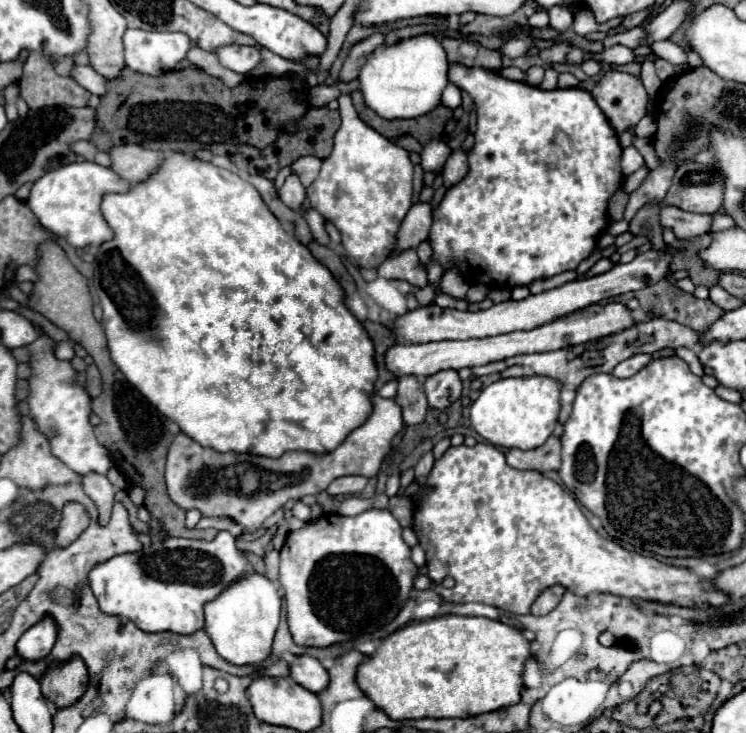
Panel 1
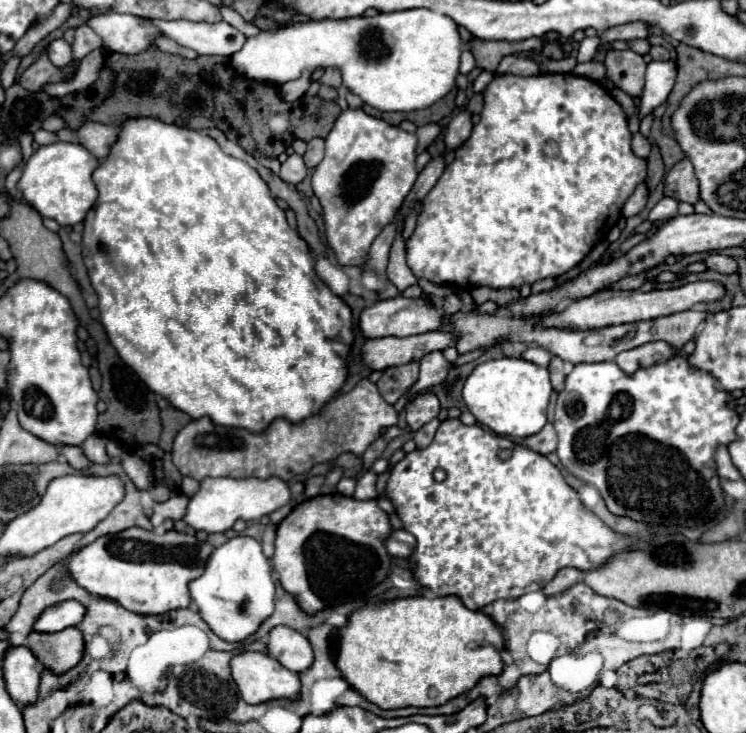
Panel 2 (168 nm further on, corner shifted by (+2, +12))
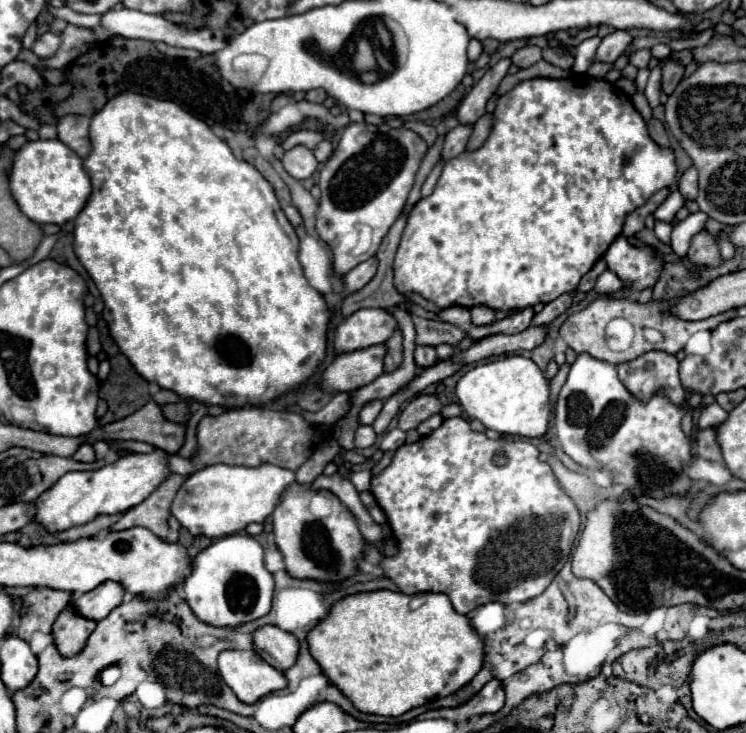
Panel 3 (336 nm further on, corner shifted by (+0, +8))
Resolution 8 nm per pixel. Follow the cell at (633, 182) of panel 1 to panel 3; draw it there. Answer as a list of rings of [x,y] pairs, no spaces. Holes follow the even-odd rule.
[[[659,62],[659,64],[651,70],[651,76],[649,76],[647,86],[645,86],[645,96],[649,98],[651,108],[659,106],[659,94],[661,94],[661,68],[663,68],[663,62]]]

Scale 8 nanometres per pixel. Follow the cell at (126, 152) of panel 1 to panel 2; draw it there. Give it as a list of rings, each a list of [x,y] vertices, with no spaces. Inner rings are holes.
[[[87,122],[77,130],[81,144],[93,152],[93,156],[97,156],[99,160],[105,160],[111,154],[113,144],[117,142],[117,134],[119,130],[115,126],[105,126],[99,122]]]

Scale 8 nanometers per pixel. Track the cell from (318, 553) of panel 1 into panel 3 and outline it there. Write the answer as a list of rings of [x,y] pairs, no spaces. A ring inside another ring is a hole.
[[[293,482],[285,488],[273,510],[275,544],[285,556],[285,566],[293,578],[343,580],[357,570],[357,560],[365,552],[365,540],[353,514],[327,490],[315,490],[311,484]]]

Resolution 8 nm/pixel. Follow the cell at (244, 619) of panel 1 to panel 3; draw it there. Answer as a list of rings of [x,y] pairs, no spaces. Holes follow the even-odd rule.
[[[231,534],[215,540],[205,550],[201,550],[191,560],[191,574],[181,582],[181,592],[193,610],[193,614],[211,624],[211,626],[237,626],[243,622],[257,620],[265,616],[271,610],[271,598],[273,598],[273,576],[267,572],[263,564],[263,548],[261,544],[249,536],[249,534]]]

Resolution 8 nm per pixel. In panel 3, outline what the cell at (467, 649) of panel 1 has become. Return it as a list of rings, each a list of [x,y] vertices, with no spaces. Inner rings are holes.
[[[375,590],[359,592],[337,600],[327,618],[307,632],[309,652],[327,680],[337,686],[351,704],[365,714],[401,716],[425,700],[443,698],[459,690],[483,664],[483,638],[471,628],[467,616],[453,610],[443,593],[424,592],[407,596],[403,592]]]

